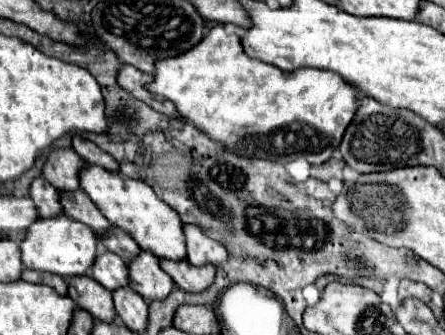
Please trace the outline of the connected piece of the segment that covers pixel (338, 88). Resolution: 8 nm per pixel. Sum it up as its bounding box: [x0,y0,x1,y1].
[147,25,359,165]

